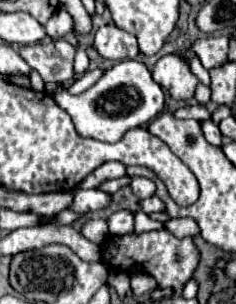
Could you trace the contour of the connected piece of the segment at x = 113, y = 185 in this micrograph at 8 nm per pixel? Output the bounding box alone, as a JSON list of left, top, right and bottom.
[99,177,131,195]

